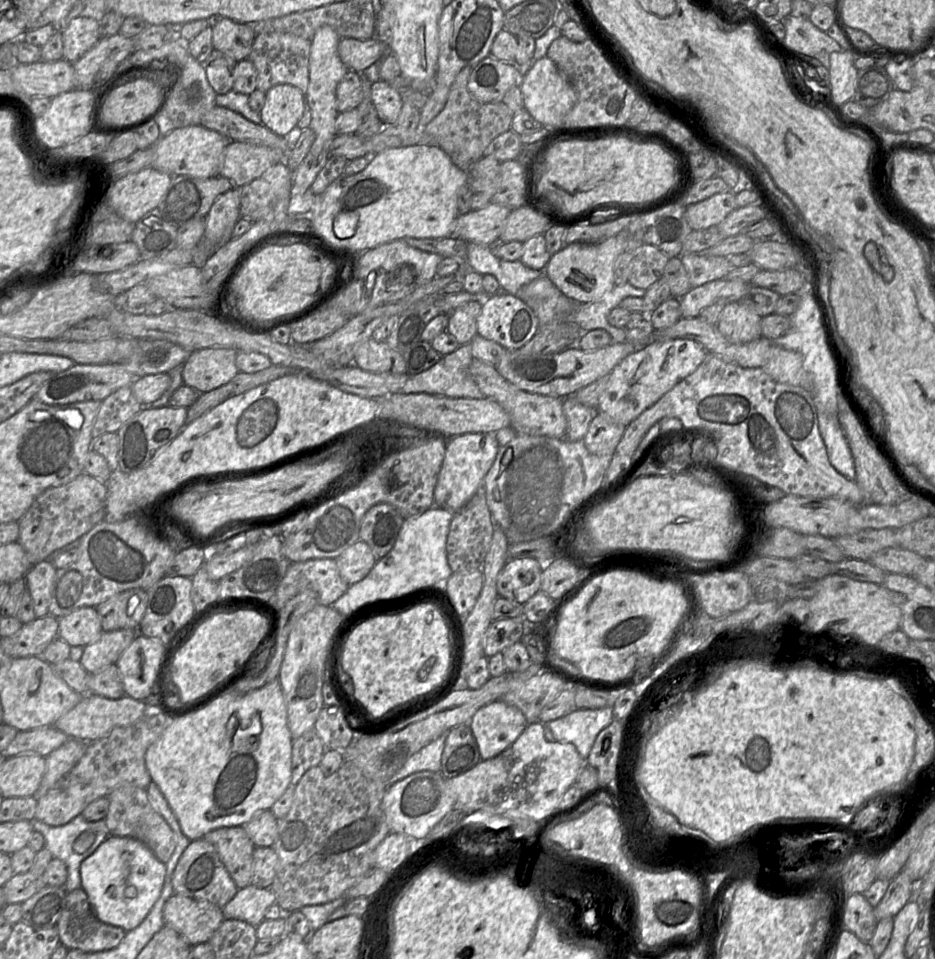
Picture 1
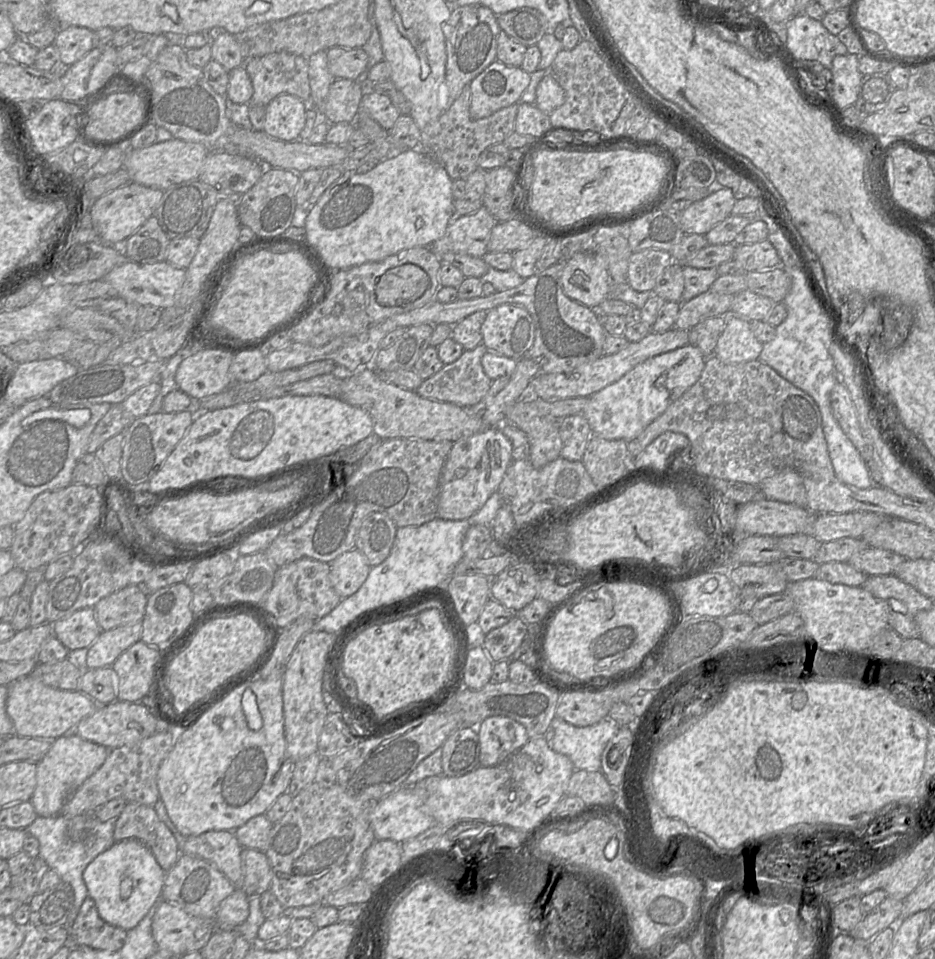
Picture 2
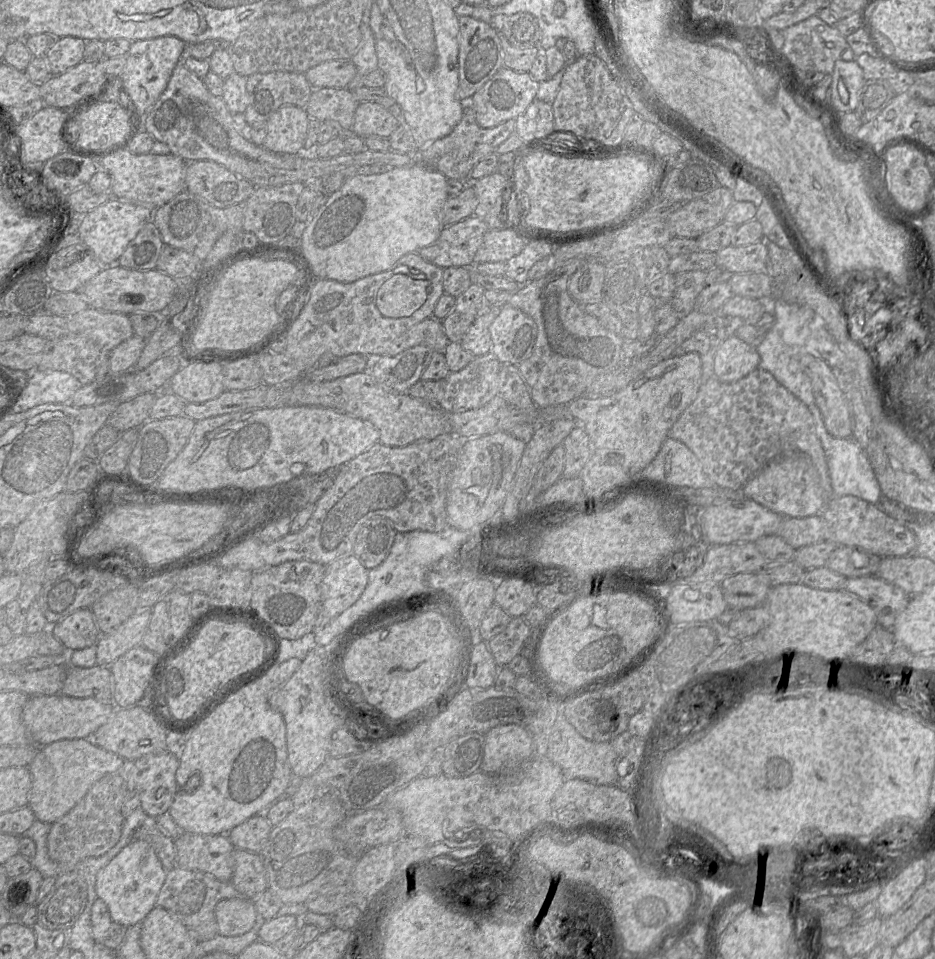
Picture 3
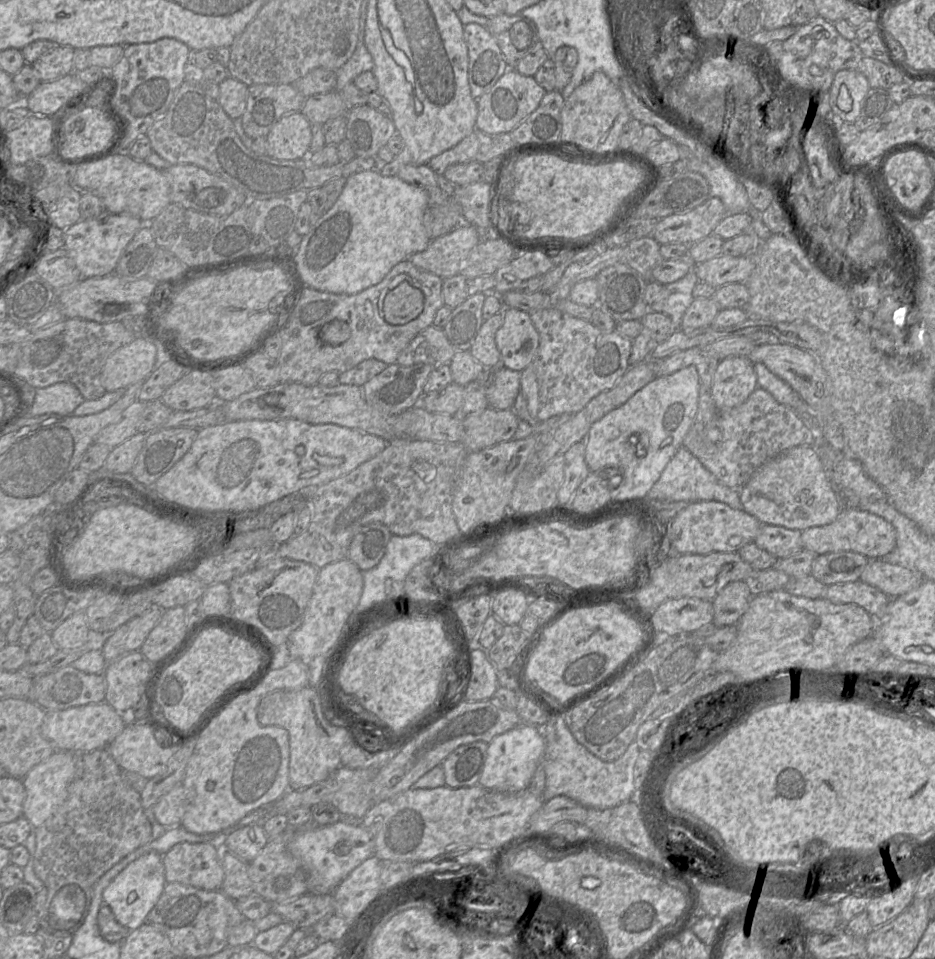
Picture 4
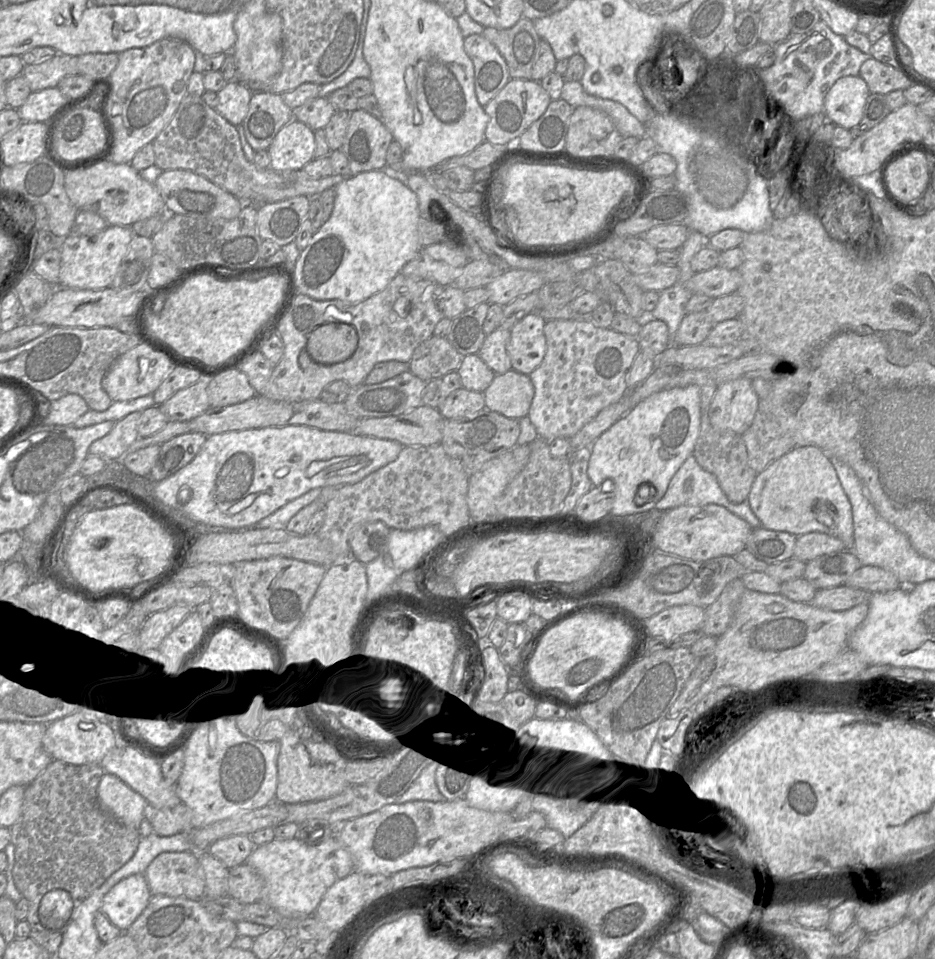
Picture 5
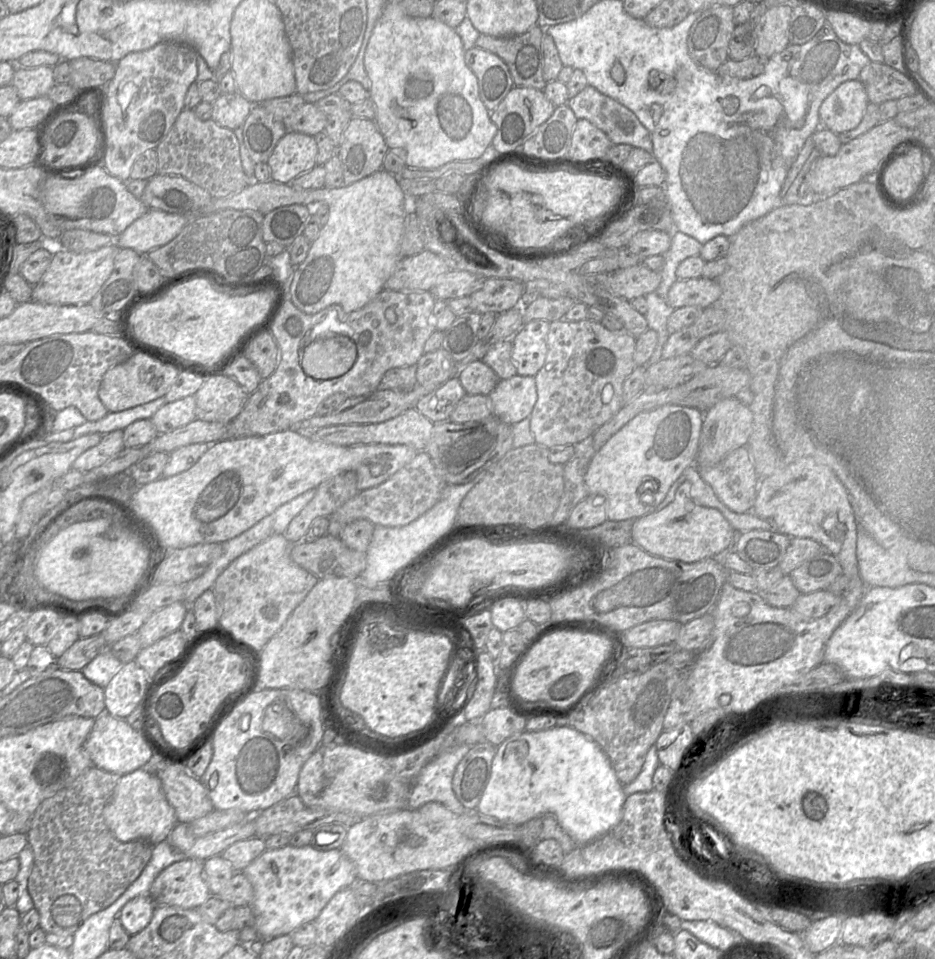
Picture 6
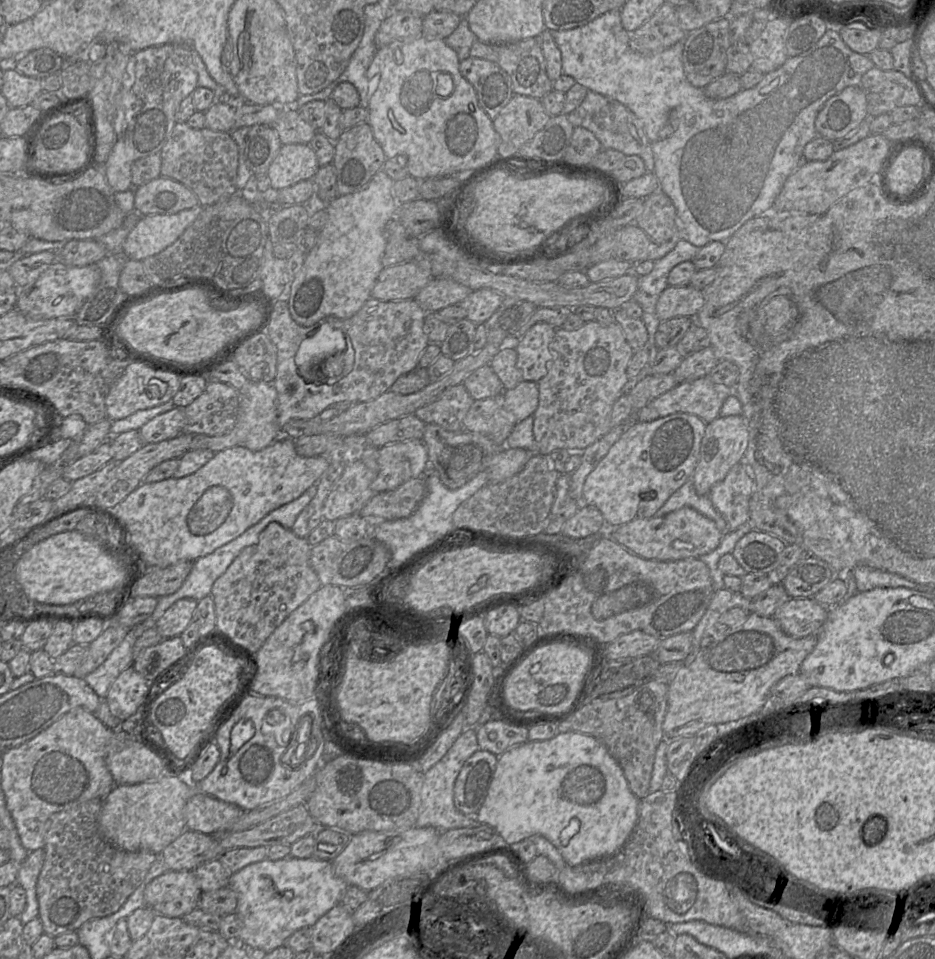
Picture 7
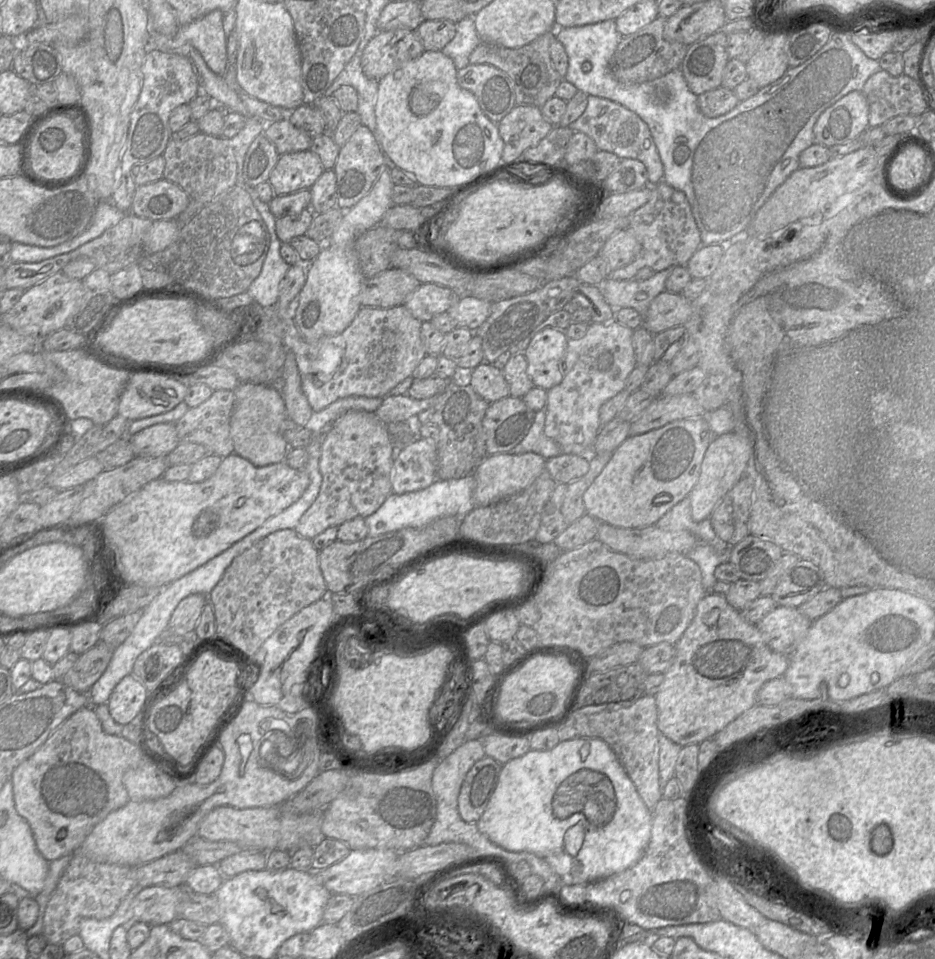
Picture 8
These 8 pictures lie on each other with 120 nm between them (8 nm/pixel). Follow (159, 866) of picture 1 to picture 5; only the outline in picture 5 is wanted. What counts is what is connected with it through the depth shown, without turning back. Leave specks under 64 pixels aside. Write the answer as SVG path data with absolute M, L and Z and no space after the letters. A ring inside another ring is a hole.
M140 874L111 893L101 911L122 931L128 931L148 907L152 896L146 874Z

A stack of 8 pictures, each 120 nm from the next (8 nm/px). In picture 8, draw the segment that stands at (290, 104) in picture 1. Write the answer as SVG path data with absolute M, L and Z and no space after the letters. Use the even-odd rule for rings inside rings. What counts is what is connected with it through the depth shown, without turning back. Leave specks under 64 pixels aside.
M310 149L280 155L268 182L274 195L310 189L324 171L319 157Z

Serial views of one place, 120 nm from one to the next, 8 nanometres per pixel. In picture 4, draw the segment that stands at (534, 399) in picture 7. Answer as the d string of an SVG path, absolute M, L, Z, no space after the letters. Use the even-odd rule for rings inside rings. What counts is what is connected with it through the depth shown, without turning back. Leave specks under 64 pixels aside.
M498 366L494 369L492 381L486 389L489 407L498 410L512 409L521 390L521 372Z

